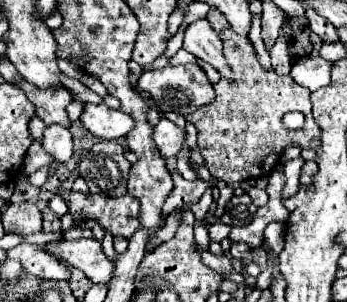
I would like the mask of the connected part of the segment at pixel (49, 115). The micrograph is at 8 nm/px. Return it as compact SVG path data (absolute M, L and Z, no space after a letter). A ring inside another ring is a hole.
M24 79L18 81L18 87L34 103L36 115L44 121L44 125L62 125L62 127L72 125L72 121L70 121L70 117L66 113L66 107L72 101L72 95L70 95L68 89L62 89L62 87L38 89L38 87L30 85Z

